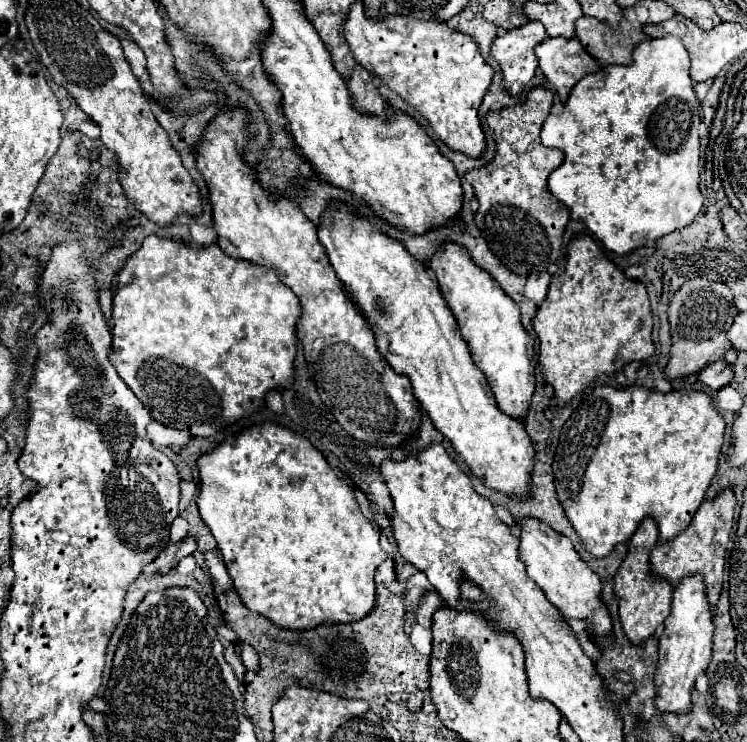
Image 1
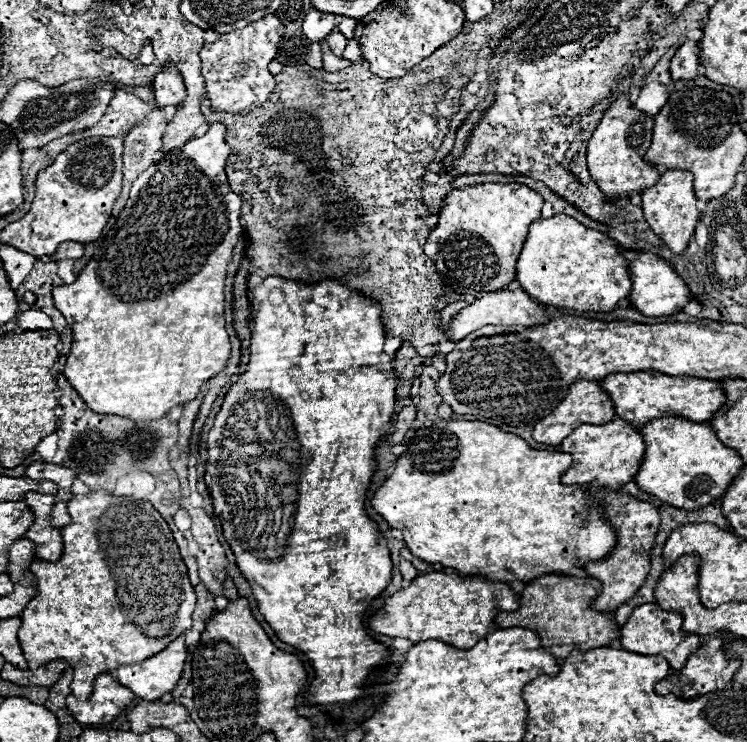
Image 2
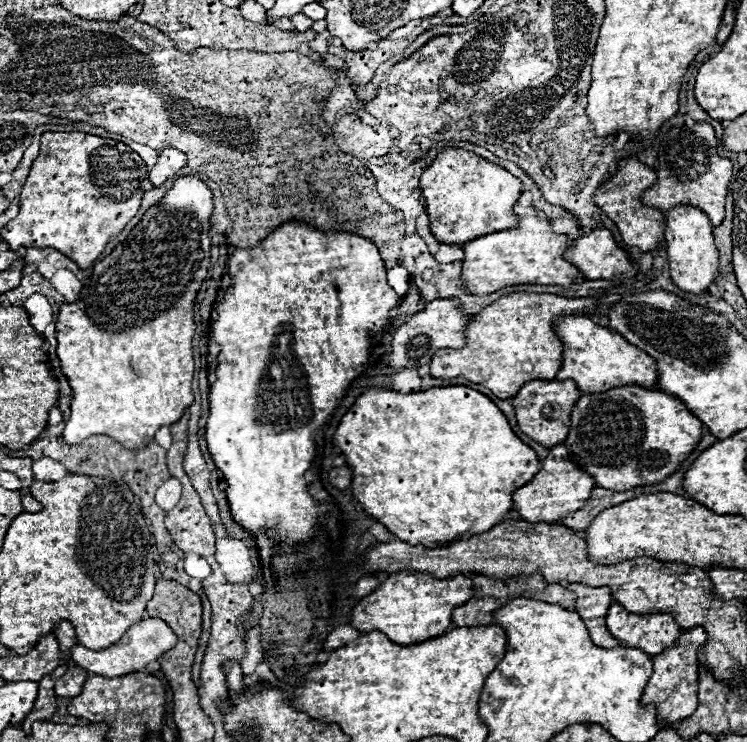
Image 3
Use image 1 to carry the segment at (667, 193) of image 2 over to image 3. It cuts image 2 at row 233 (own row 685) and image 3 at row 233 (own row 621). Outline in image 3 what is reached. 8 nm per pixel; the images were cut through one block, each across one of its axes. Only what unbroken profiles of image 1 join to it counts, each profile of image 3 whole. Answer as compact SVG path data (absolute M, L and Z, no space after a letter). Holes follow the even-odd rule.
M674 206L666 212L666 248L672 282L684 292L706 292L718 276L718 250L714 246L708 216L694 206Z

